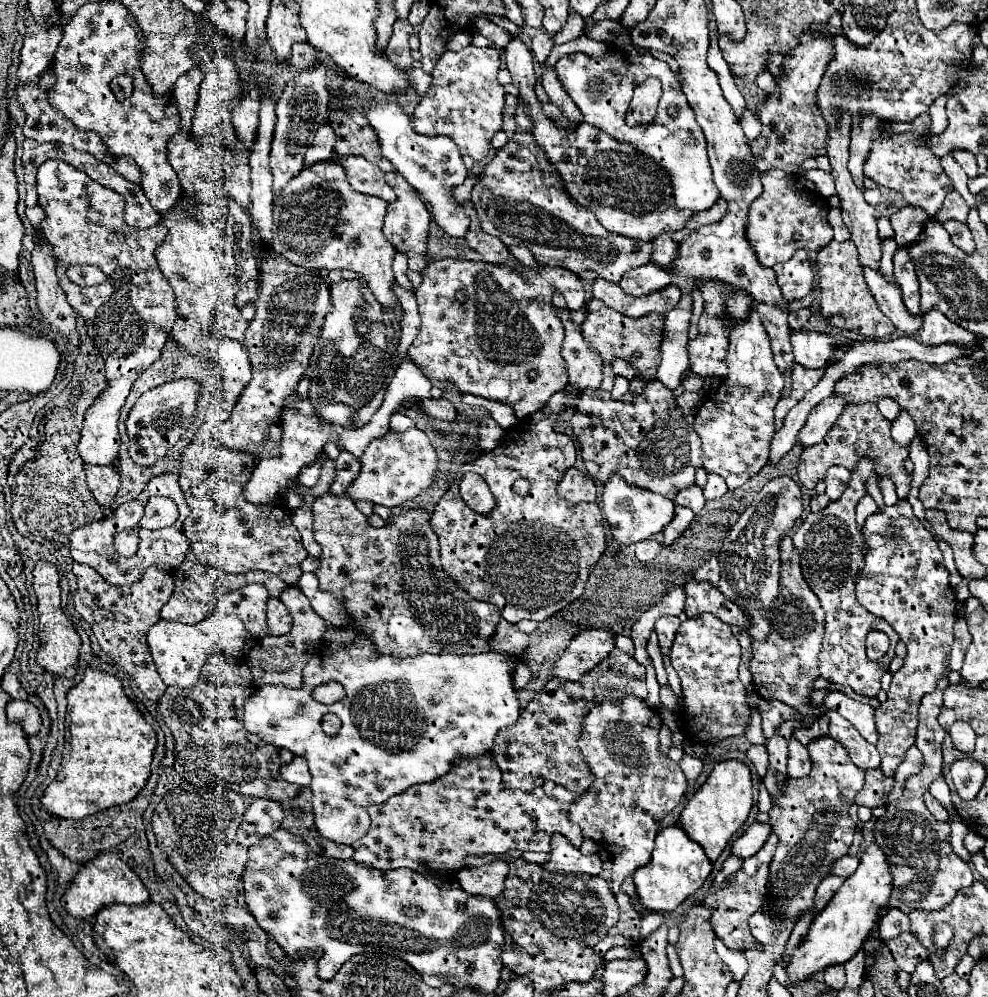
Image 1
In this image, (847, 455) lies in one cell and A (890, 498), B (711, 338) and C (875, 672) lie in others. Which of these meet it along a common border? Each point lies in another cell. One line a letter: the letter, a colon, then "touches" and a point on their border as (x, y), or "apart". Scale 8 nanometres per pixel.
A: touches (893, 485)
B: apart
C: touches (869, 459)

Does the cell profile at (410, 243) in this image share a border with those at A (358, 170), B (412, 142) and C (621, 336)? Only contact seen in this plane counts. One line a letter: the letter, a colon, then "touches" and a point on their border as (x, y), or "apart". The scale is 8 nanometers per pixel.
A: touches (390, 187)
B: touches (418, 193)
C: apart

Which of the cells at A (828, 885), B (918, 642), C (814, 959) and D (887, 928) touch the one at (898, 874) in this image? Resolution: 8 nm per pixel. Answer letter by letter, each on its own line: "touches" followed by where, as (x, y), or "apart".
A: apart
B: touches (919, 704)
C: touches (890, 874)
D: touches (897, 909)

